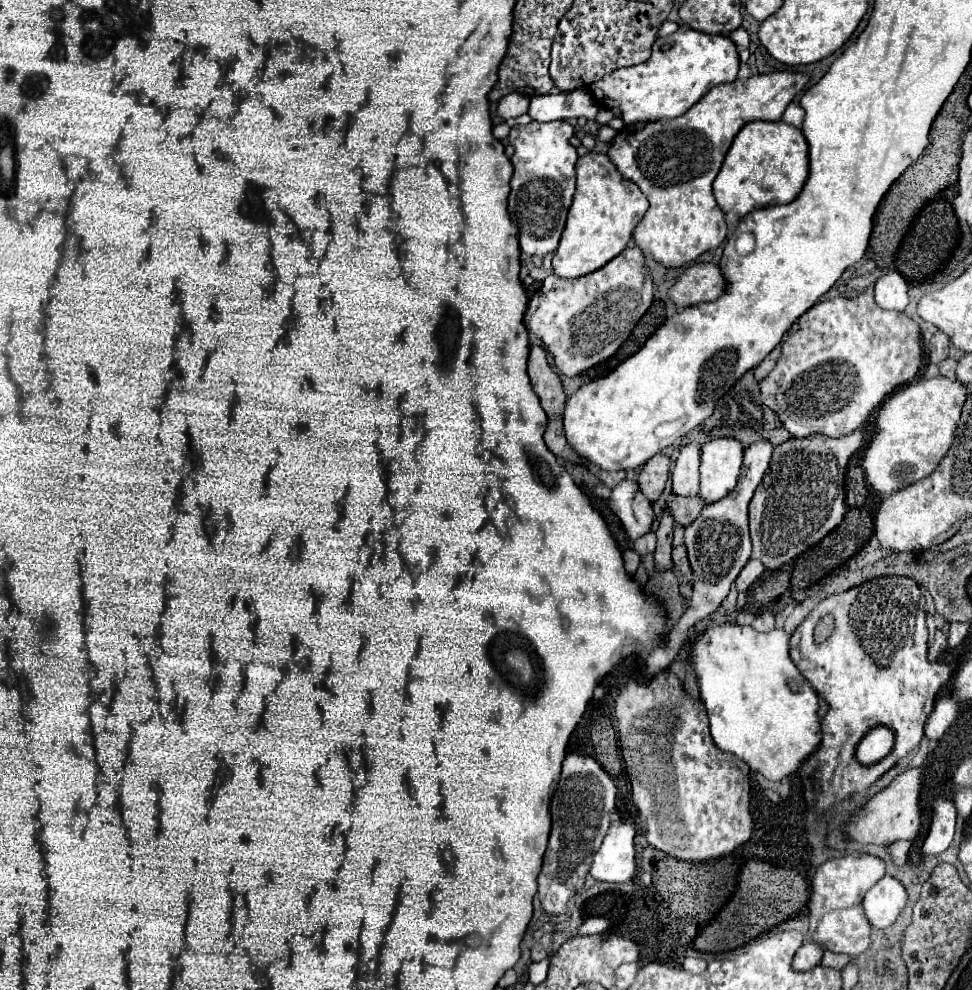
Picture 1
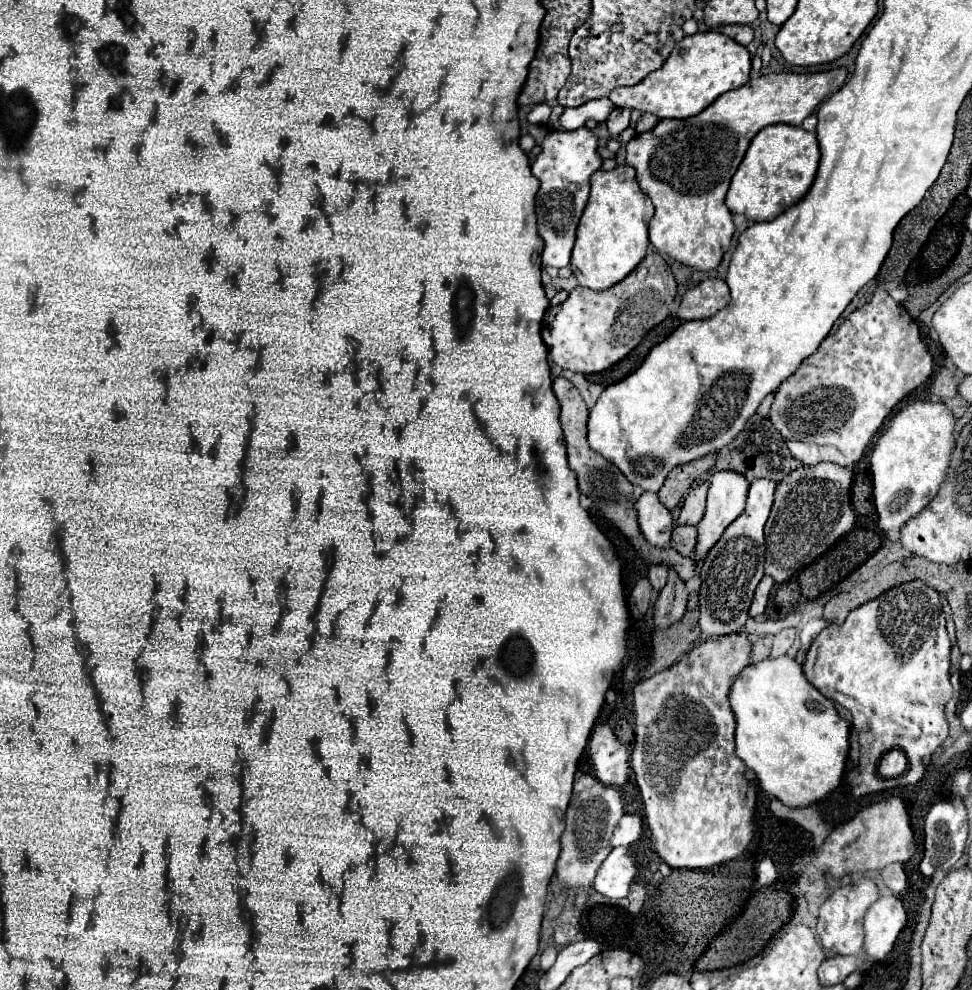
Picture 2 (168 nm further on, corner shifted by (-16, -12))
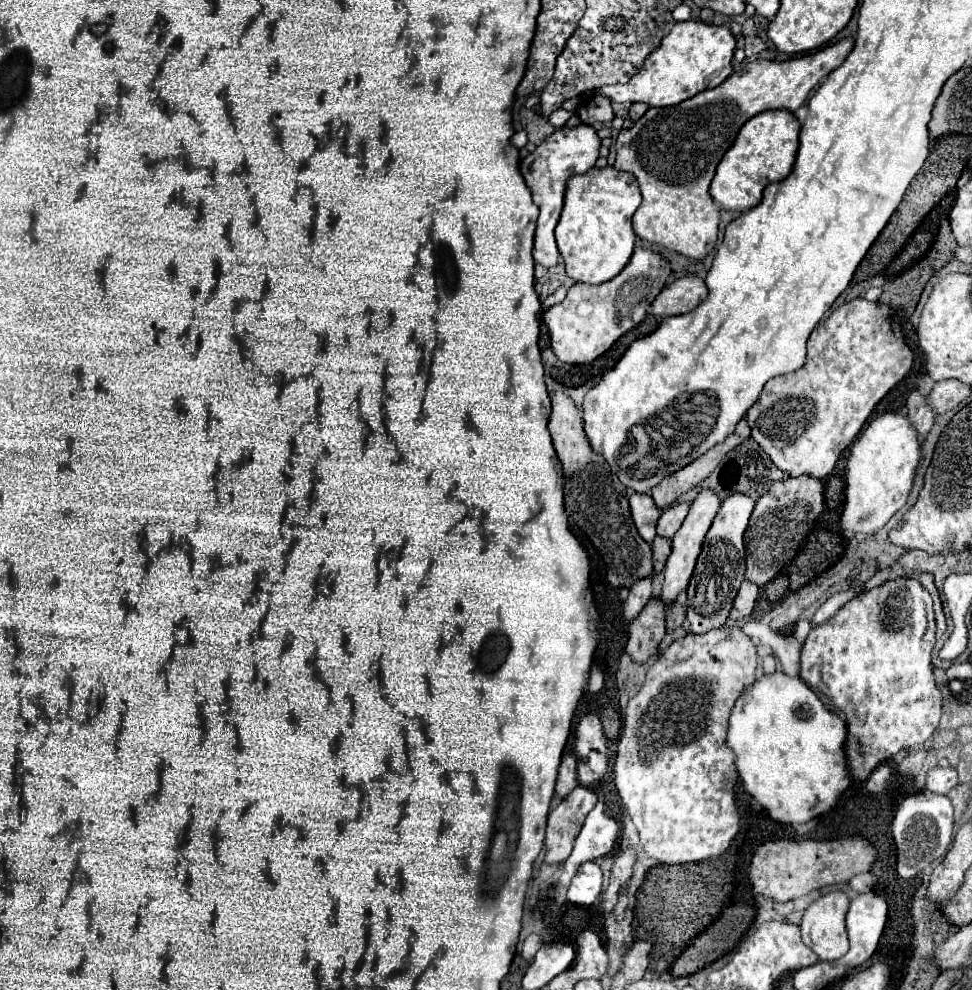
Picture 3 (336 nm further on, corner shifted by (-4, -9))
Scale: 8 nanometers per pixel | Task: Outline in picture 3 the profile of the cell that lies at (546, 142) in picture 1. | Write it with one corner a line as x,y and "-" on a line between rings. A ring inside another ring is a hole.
578,125
574,129
560,127
552,135
548,135
530,155
526,155
520,161
520,171
524,175
524,181
532,189
534,203
540,207
540,217
538,217
536,237
534,237
534,261
536,263
544,267
552,267
558,263
560,253
556,247
554,229
564,207
568,179
576,173
586,173
588,169
592,169
598,159
598,149
600,149
600,139
594,127
588,127
588,125

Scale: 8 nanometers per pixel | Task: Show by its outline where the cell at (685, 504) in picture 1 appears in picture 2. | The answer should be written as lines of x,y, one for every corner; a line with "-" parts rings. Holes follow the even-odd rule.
676,526
672,534
672,548
682,556
692,556
696,546
696,528
694,526

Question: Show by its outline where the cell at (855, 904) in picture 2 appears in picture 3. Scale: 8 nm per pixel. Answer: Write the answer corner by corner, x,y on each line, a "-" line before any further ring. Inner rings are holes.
830,891
818,897
802,915
802,941
818,959
836,959
848,951
846,913
850,897
844,891

